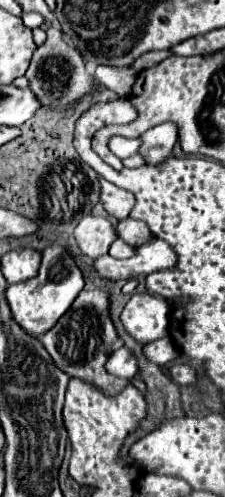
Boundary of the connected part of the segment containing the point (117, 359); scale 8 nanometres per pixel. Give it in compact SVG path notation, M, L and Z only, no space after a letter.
M126 347L116 349L116 351L108 357L106 369L108 369L108 373L112 373L114 377L122 377L122 379L126 379L126 381L130 381L130 379L136 375L136 371L138 371L136 359L134 359L134 355L132 355Z

